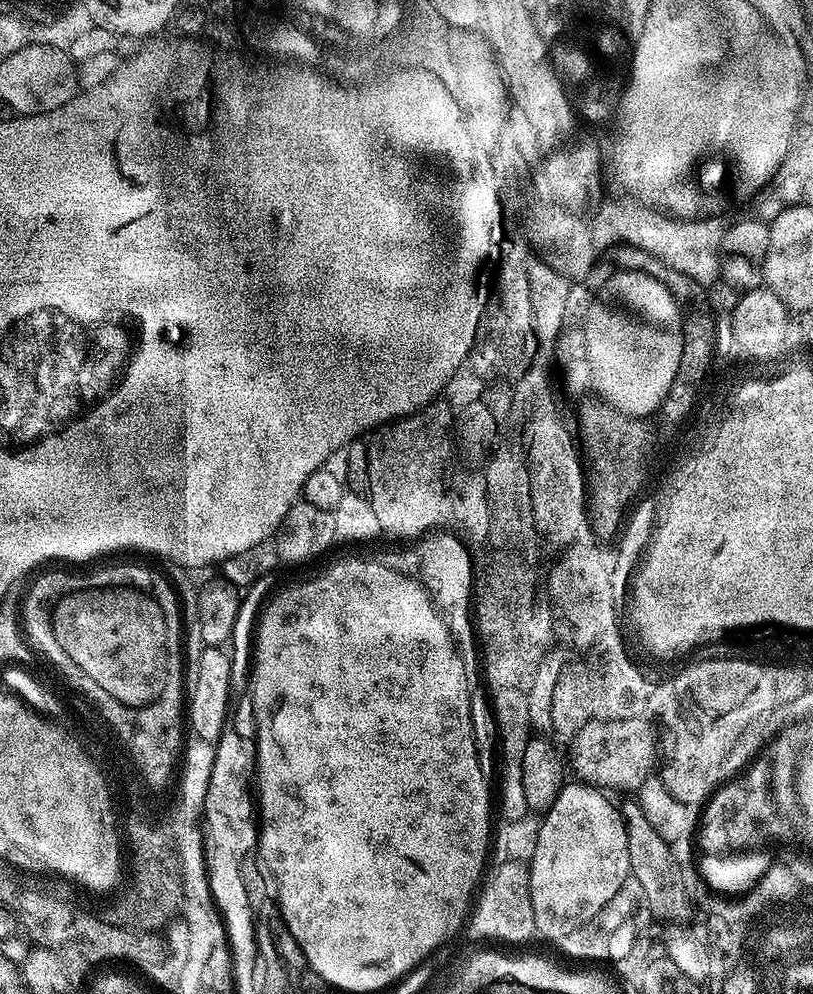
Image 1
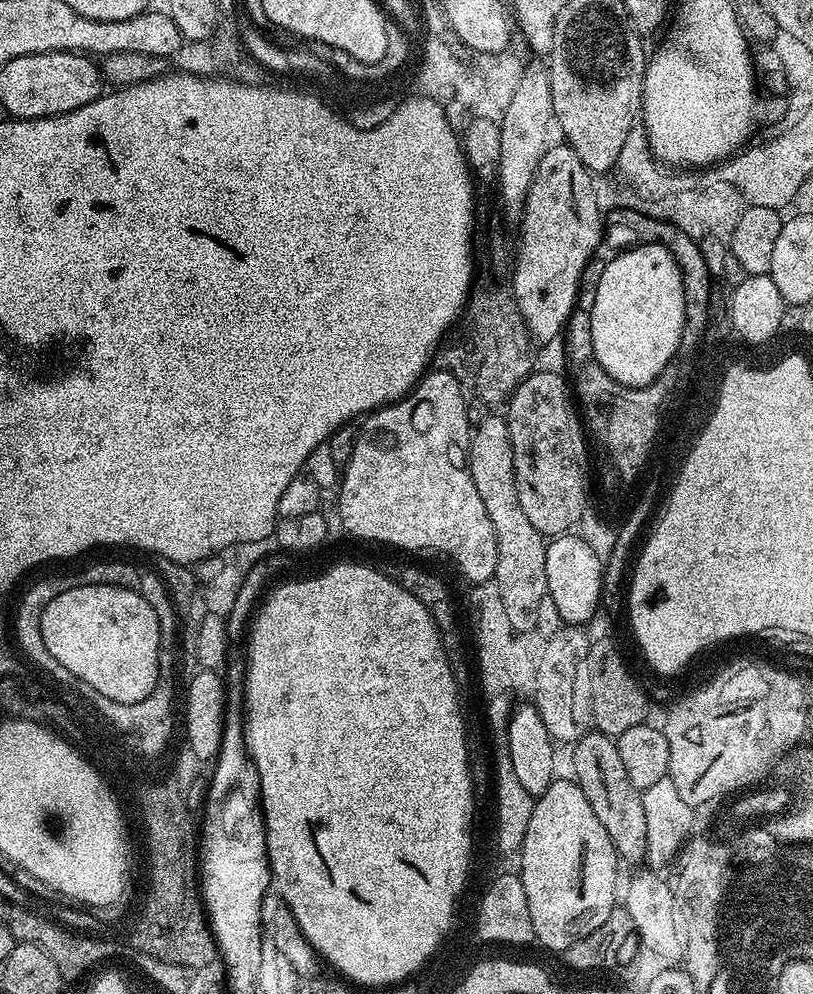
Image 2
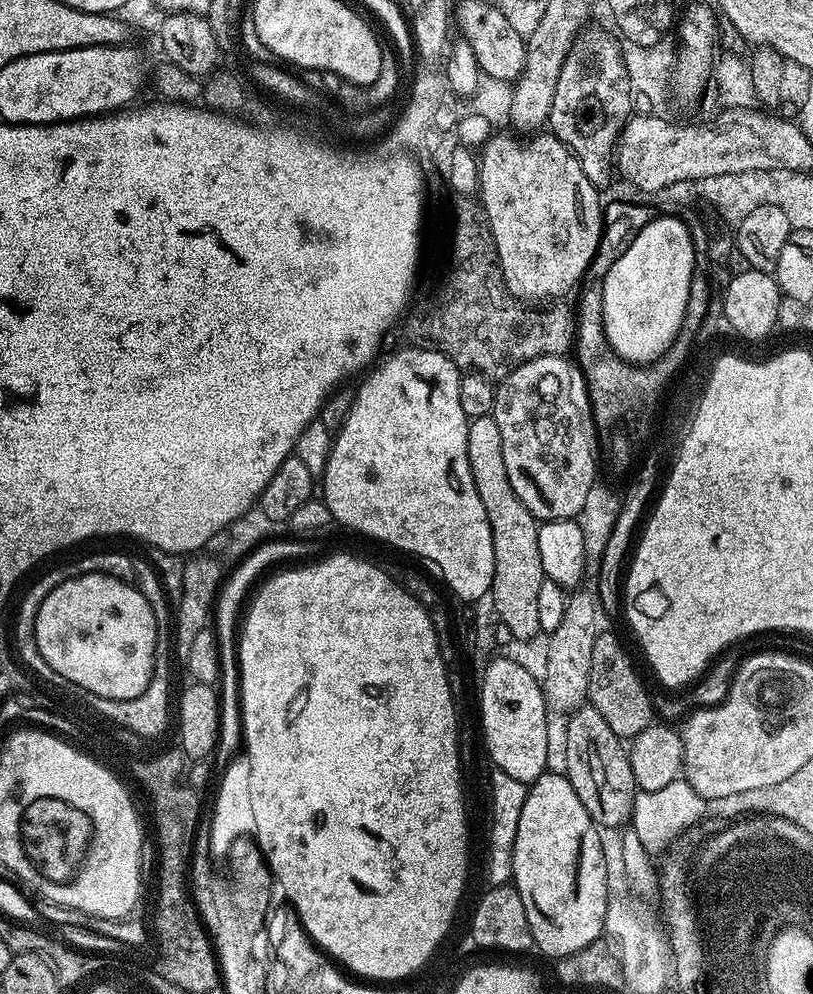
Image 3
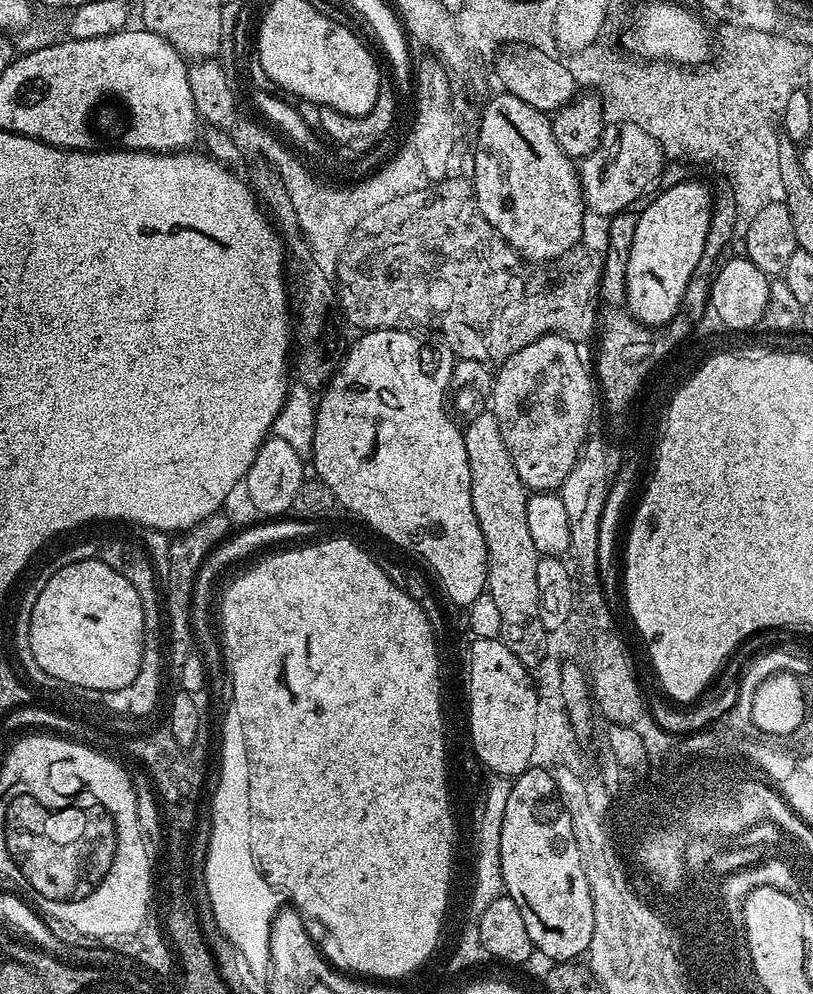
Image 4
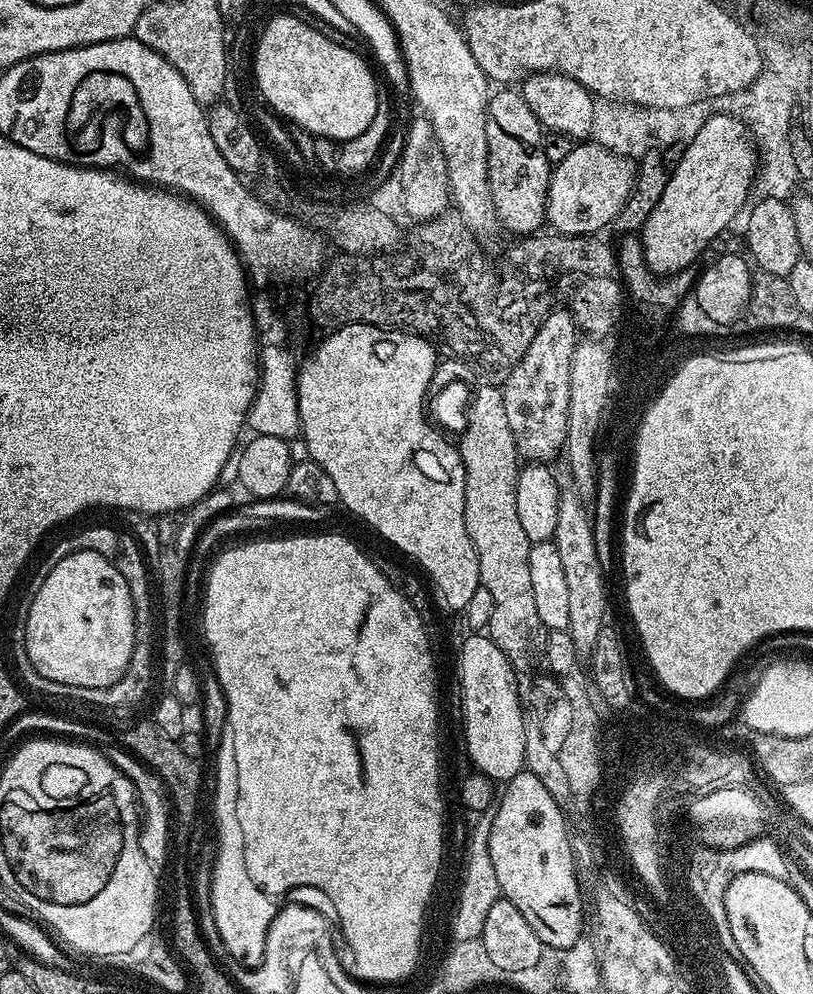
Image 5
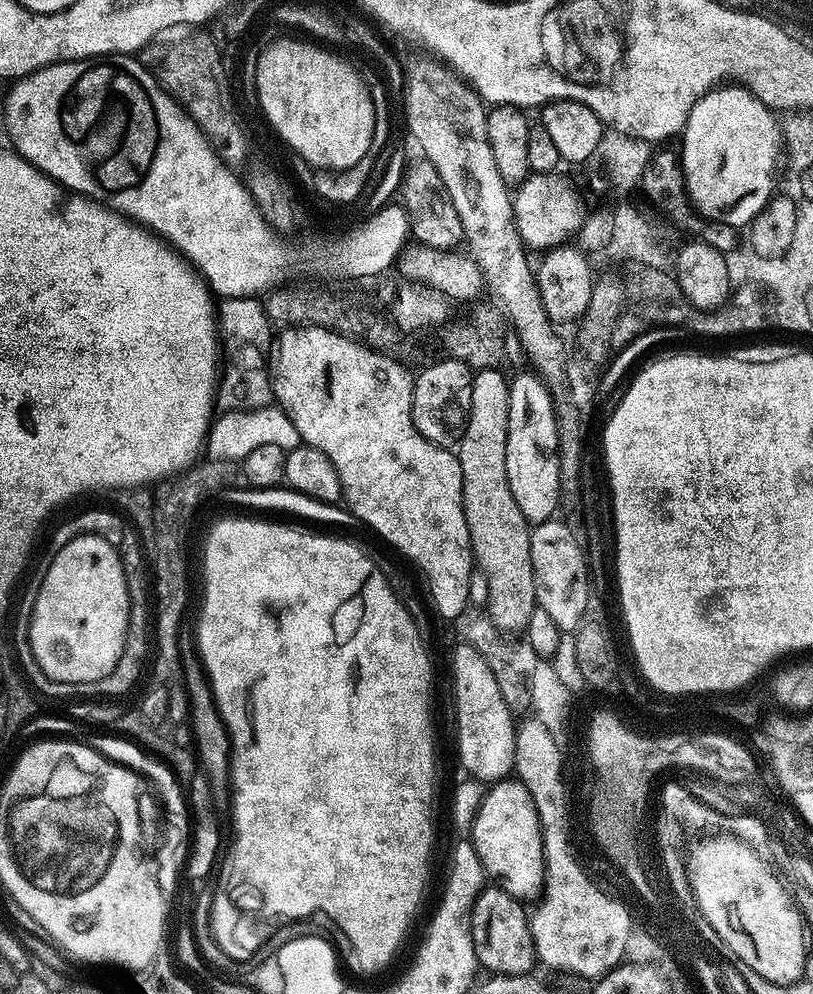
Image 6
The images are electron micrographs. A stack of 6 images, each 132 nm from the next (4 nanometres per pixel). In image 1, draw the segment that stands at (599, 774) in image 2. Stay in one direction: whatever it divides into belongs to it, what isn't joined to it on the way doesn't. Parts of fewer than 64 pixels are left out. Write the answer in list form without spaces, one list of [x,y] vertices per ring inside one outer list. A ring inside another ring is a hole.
[[[632,802],[623,807],[622,816],[627,828],[627,850],[630,853],[630,874],[638,882],[646,900],[649,912],[658,920],[676,920],[683,916],[688,906],[683,871],[672,859],[672,852],[665,840],[658,835],[639,803]]]

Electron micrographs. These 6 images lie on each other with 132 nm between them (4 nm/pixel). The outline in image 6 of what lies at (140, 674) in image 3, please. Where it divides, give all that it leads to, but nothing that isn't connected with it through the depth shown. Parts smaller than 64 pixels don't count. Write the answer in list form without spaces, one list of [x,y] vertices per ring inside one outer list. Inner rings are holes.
[[[82,535],[62,547],[46,570],[28,619],[28,642],[38,666],[58,683],[98,682],[122,657],[130,614],[131,597],[119,553]]]

